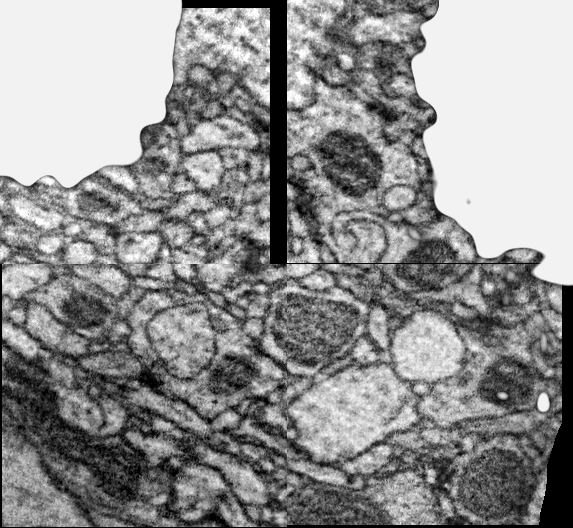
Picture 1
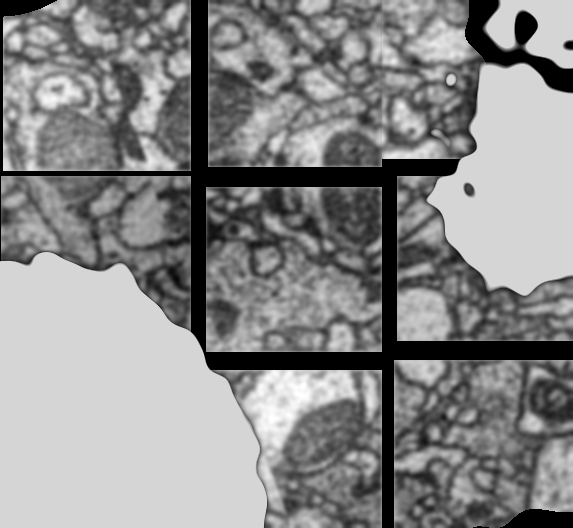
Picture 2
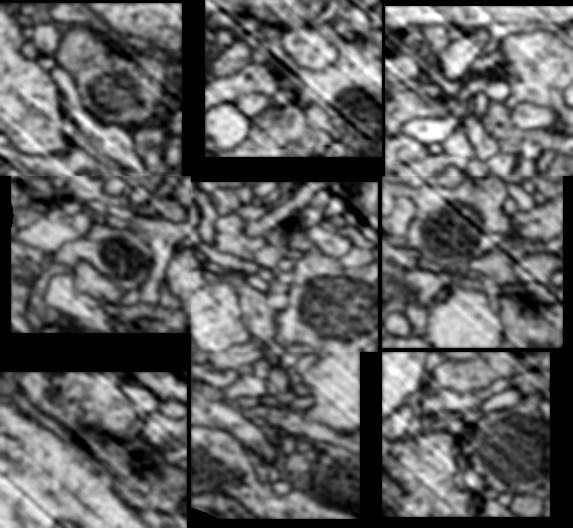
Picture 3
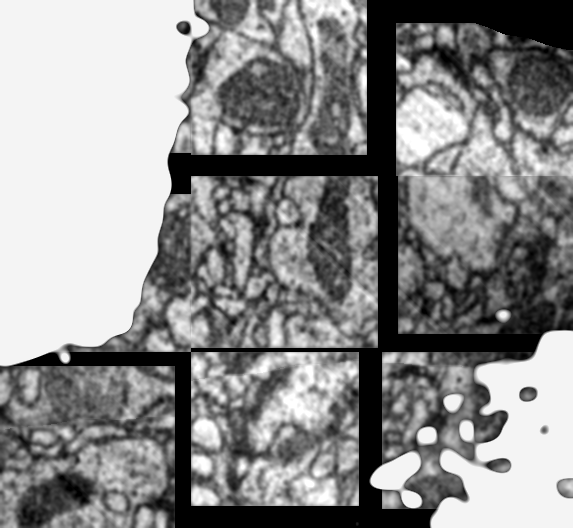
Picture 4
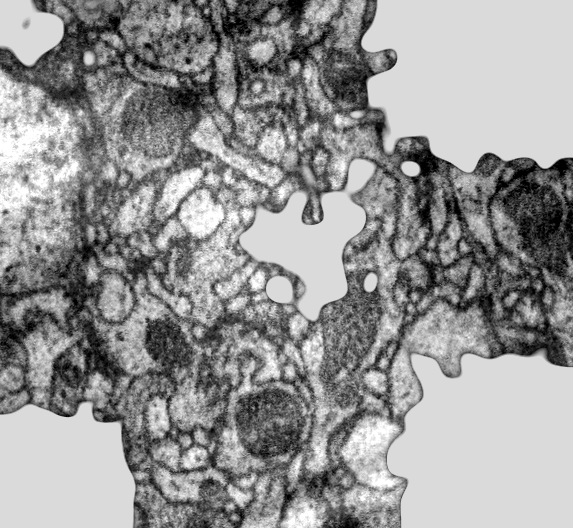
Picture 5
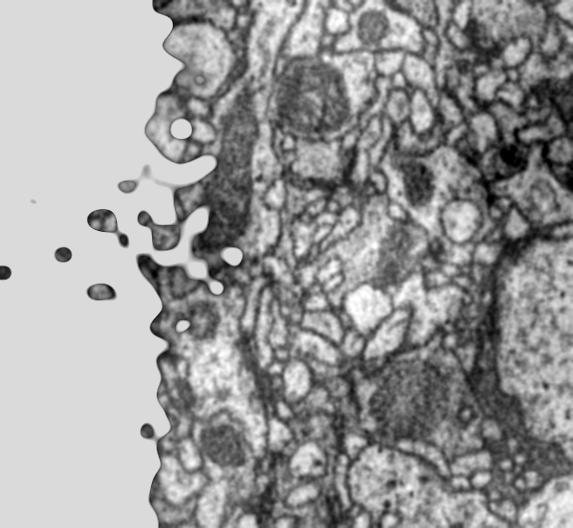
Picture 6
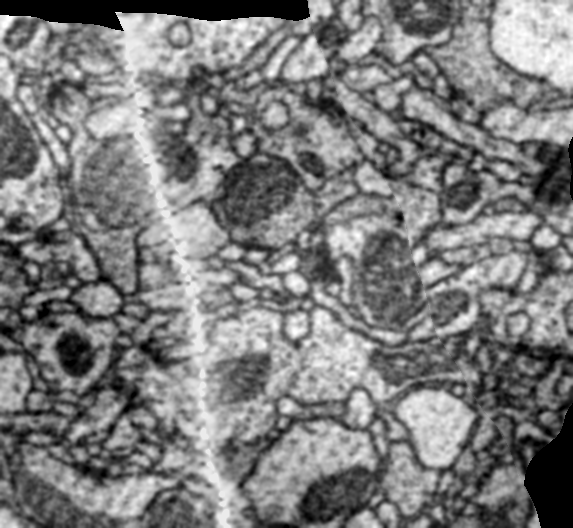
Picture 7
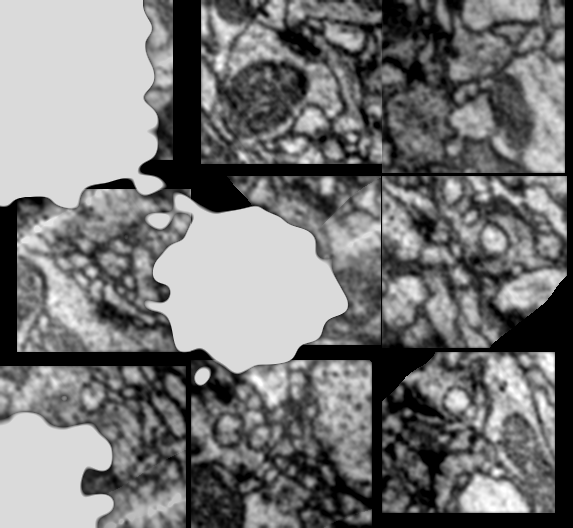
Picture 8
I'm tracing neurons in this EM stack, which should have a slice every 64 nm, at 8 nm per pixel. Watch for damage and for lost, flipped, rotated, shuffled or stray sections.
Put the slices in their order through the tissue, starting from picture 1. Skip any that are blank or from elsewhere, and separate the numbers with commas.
1, 3, 5, 6, 4, 8, 7, 2

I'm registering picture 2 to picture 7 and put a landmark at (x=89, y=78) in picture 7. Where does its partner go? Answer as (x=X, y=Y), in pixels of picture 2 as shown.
(x=29, y=51)

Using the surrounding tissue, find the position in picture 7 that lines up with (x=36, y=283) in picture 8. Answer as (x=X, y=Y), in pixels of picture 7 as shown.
(x=169, y=507)

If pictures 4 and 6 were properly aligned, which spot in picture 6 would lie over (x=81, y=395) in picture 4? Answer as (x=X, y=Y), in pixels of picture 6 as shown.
(x=414, y=410)

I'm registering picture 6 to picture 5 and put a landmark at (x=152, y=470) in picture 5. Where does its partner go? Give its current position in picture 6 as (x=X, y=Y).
(x=429, y=50)

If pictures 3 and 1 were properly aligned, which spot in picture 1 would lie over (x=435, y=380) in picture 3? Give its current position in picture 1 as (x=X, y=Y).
(x=413, y=415)

